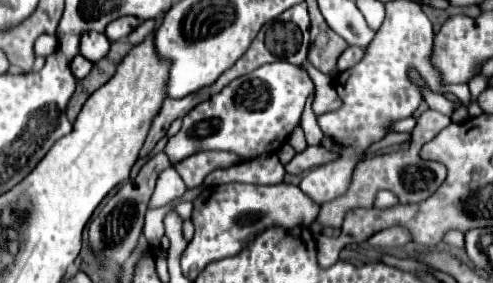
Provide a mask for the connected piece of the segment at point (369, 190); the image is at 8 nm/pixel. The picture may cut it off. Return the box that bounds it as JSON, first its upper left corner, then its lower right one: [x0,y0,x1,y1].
[317,148,447,228]

